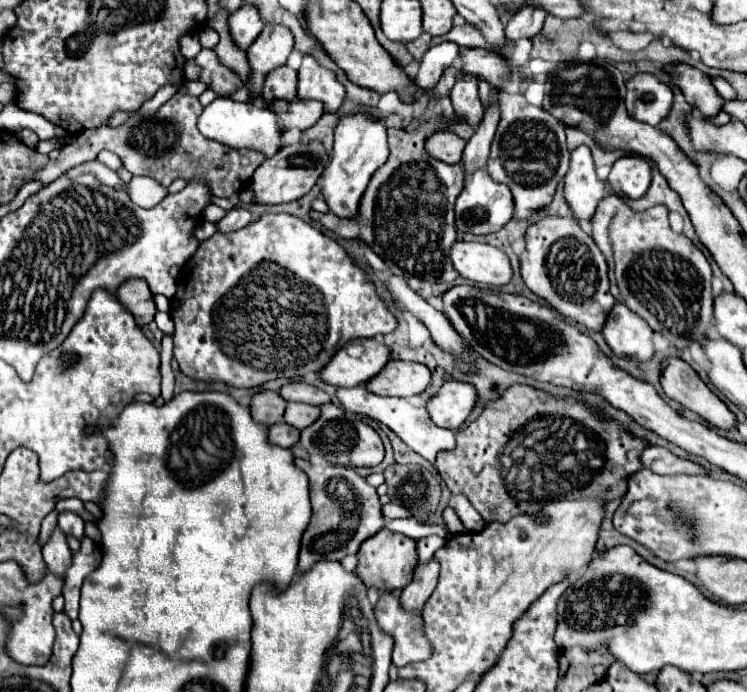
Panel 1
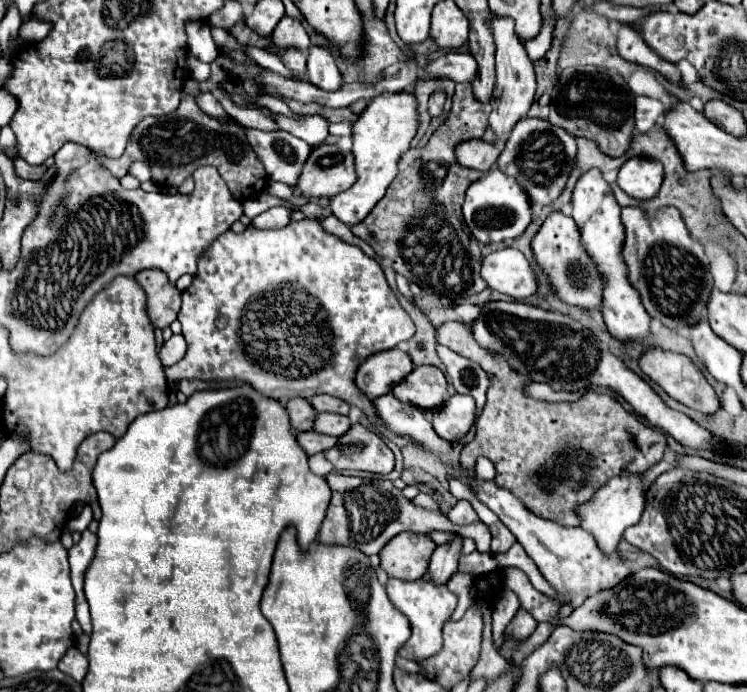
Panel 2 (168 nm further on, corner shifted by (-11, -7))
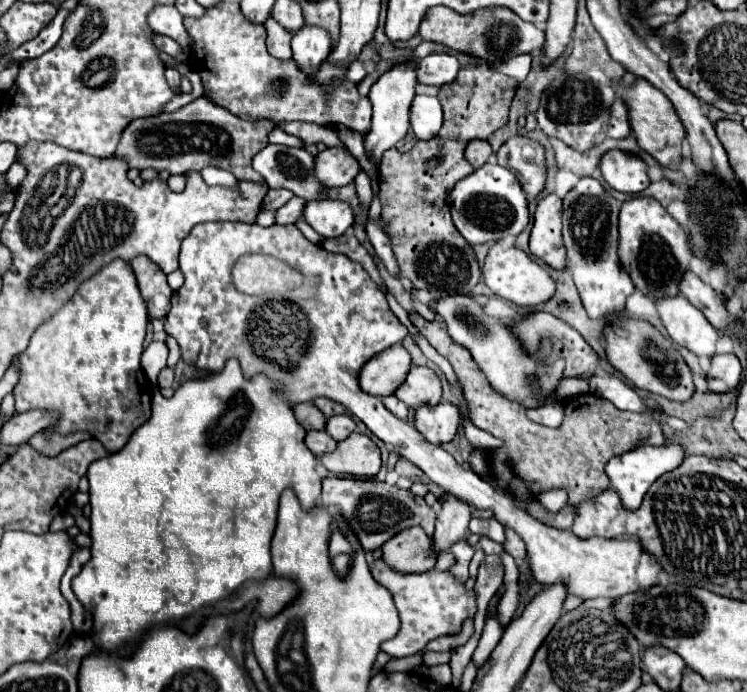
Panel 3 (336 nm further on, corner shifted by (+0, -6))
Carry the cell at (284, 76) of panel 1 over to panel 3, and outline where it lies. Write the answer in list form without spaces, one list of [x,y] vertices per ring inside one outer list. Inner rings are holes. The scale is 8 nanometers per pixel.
[[[268,19],[264,23],[264,27],[268,31],[268,39],[266,39],[268,53],[276,59],[292,59],[292,49],[290,49],[292,33],[286,31],[284,27],[280,27],[274,19]]]

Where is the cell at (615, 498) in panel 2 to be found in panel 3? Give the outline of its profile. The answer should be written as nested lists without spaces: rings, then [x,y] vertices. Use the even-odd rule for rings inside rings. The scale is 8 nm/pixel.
[[[642,445],[638,449],[632,449],[624,455],[618,455],[618,457],[612,457],[606,465],[606,475],[610,479],[610,485],[616,489],[620,501],[622,501],[622,507],[626,511],[636,511],[642,503],[642,497],[646,495],[648,487],[666,471],[672,471],[674,467],[678,467],[684,459],[684,451],[682,447],[678,445],[660,445],[660,447],[652,447],[652,445]]]

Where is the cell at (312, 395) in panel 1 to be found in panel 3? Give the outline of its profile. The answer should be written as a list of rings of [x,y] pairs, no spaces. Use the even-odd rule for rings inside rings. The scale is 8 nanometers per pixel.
[[[318,397],[318,399],[314,399],[312,401],[326,417],[332,417],[332,415],[340,415],[340,413],[346,413],[346,409],[340,405],[340,403],[334,403],[334,401],[330,401],[330,399],[326,399],[326,397]]]

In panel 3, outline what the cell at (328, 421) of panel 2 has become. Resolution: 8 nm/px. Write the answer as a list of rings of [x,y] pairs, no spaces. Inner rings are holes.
[[[336,415],[336,417],[326,419],[326,429],[324,431],[328,435],[332,435],[332,439],[342,441],[354,431],[354,427],[356,427],[356,423],[354,423],[354,419],[350,415]]]

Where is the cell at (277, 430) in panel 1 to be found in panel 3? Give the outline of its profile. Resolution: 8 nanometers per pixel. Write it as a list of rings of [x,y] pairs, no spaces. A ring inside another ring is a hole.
[[[308,431],[304,441],[306,441],[306,447],[308,447],[316,457],[320,457],[320,455],[336,449],[336,441],[334,441],[330,435],[326,435],[326,431]]]

